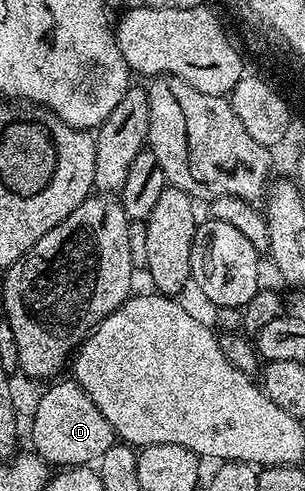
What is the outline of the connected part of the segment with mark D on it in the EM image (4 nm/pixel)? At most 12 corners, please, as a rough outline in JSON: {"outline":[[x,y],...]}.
{"outline":[[74,379],[45,389],[30,447],[51,466],[91,466],[116,443]]}

